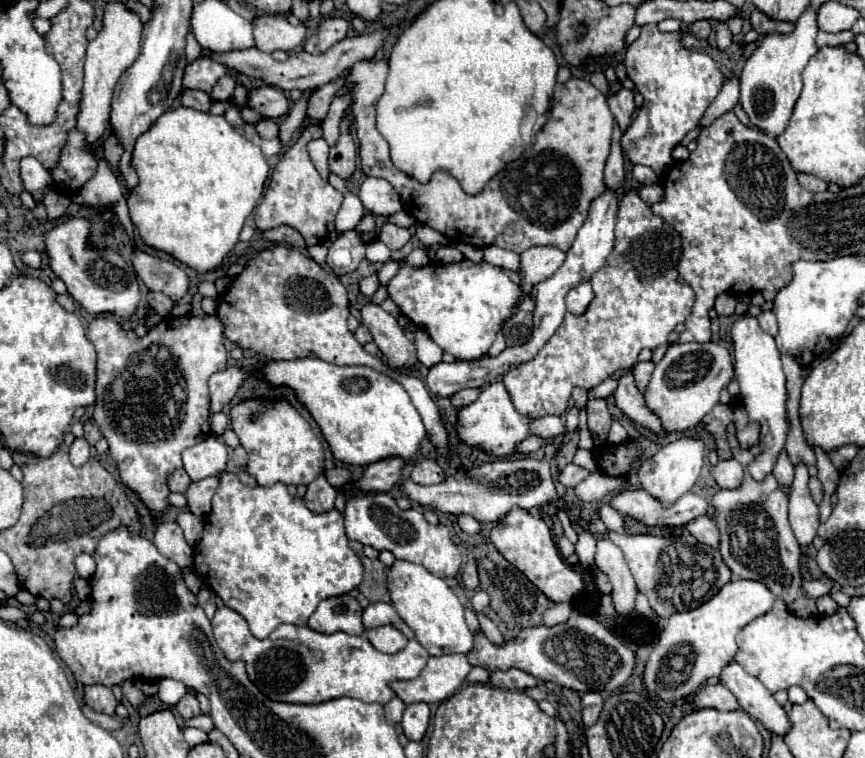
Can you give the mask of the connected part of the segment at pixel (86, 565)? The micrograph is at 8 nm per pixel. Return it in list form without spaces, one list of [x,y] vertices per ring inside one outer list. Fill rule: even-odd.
[[[79,555],[77,559],[75,559],[75,565],[77,565],[77,574],[81,575],[81,578],[89,579],[95,573],[96,564],[93,561],[93,557],[91,555]]]

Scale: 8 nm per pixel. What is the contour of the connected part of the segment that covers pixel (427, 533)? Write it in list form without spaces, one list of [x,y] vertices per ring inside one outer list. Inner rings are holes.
[[[359,493],[347,501],[345,507],[345,533],[349,539],[355,539],[363,545],[371,545],[377,551],[391,551],[397,559],[407,559],[423,565],[429,573],[437,577],[455,577],[459,575],[463,561],[457,545],[451,541],[449,527],[443,523],[431,525],[425,521],[421,511],[409,509],[403,511],[397,507],[395,499],[389,493]]]

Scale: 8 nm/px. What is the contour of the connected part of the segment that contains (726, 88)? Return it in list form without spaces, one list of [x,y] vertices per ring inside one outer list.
[[[733,75],[733,77],[725,79],[723,89],[721,89],[721,91],[719,91],[719,95],[715,97],[713,105],[709,105],[709,109],[705,111],[705,117],[701,119],[701,123],[699,123],[699,125],[703,125],[703,127],[711,125],[717,117],[721,117],[723,113],[731,111],[731,109],[735,107],[735,103],[737,103],[737,101],[739,101],[739,77],[737,77],[737,75]]]

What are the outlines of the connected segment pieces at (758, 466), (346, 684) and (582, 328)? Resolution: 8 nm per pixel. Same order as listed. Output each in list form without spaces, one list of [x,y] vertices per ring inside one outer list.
[[[743,317],[735,321],[733,331],[735,347],[735,377],[741,387],[741,403],[749,415],[749,421],[759,423],[759,447],[761,453],[747,465],[749,475],[755,481],[763,481],[777,463],[779,453],[785,447],[787,437],[787,417],[785,417],[785,373],[781,369],[781,353],[775,345],[775,339],[761,331],[755,317]]]
[[[219,607],[211,625],[225,657],[229,661],[243,659],[251,681],[269,699],[283,703],[323,703],[337,697],[355,697],[365,703],[385,705],[395,697],[391,681],[415,679],[429,659],[429,653],[415,639],[401,651],[387,655],[373,649],[365,637],[347,633],[325,635],[297,625],[283,625],[271,637],[259,641],[251,635],[247,621],[229,607]]]
[[[629,191],[621,203],[617,213],[615,225],[615,249],[607,259],[607,265],[599,269],[593,279],[595,299],[591,301],[589,309],[571,321],[571,315],[565,315],[565,321],[557,329],[557,333],[545,343],[545,347],[527,363],[511,369],[503,383],[507,393],[515,405],[515,409],[529,419],[537,419],[543,415],[563,415],[569,407],[573,387],[591,389],[605,381],[611,373],[619,369],[633,367],[641,349],[657,349],[659,345],[667,343],[669,333],[675,329],[677,323],[683,323],[685,317],[691,313],[695,293],[689,285],[679,283],[677,279],[677,261],[681,255],[681,237],[679,233],[667,225],[661,217],[653,215],[649,205],[641,201],[637,191]]]

